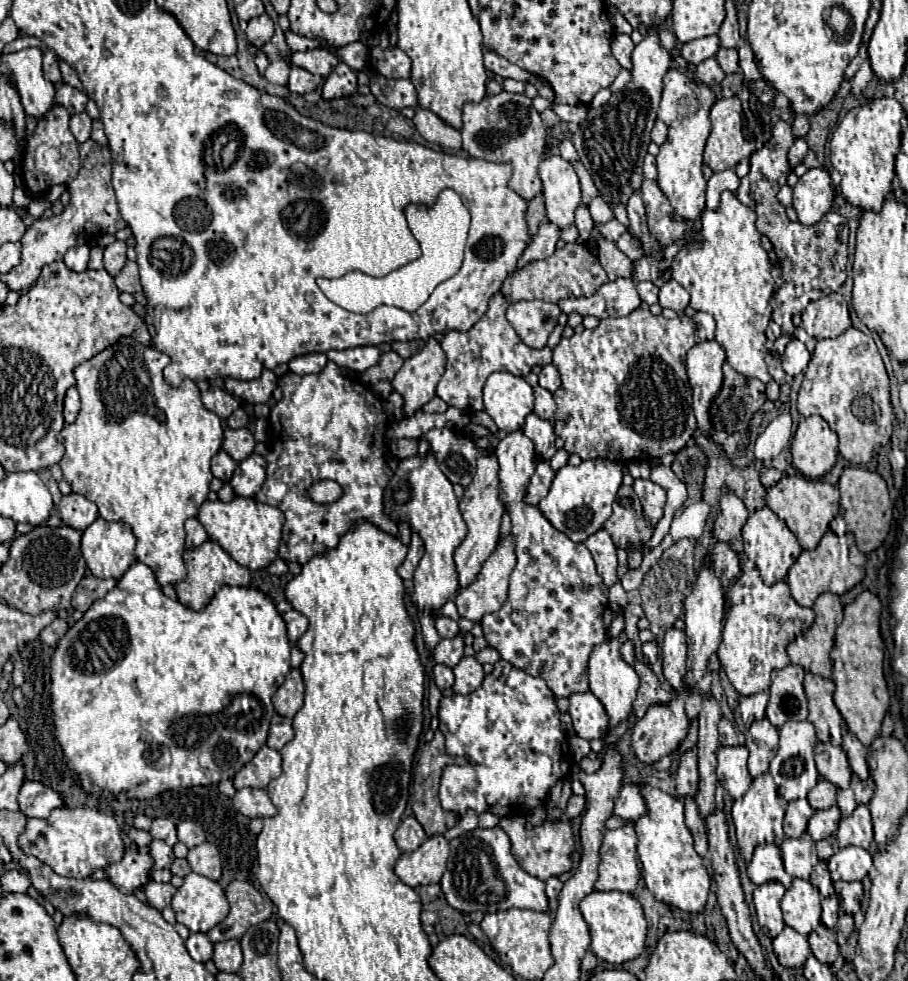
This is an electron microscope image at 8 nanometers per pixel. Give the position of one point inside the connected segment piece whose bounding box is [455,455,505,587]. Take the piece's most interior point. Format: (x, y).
(481, 507)

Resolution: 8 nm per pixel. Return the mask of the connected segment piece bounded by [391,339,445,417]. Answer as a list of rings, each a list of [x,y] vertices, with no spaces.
[[[429,339],[427,345],[413,357],[405,359],[403,367],[397,371],[397,379],[391,381],[393,389],[403,397],[403,417],[413,417],[425,403],[435,397],[435,387],[445,373],[445,353],[435,339]]]

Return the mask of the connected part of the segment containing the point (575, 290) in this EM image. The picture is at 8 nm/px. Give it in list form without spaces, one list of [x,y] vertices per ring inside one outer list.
[[[567,243],[565,247],[557,249],[551,257],[531,261],[523,269],[515,269],[501,285],[503,297],[513,305],[513,301],[525,301],[525,299],[541,299],[549,303],[557,303],[565,297],[589,297],[593,295],[601,285],[605,285],[607,273],[601,267],[597,255],[591,251],[585,243]]]

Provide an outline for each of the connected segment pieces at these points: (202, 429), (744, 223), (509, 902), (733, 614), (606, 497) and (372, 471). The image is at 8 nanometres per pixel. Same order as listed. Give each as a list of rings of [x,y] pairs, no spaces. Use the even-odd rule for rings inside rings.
[[[121,337],[115,345],[79,363],[75,367],[75,379],[81,395],[81,411],[75,423],[65,425],[57,435],[65,447],[59,465],[73,493],[93,501],[105,521],[123,521],[133,529],[137,535],[137,559],[153,569],[159,585],[175,585],[187,575],[183,563],[183,523],[195,517],[207,499],[213,479],[209,461],[221,449],[223,439],[221,419],[217,413],[205,409],[193,380],[185,378],[177,389],[165,383],[163,369],[167,363],[169,357],[165,353],[153,349],[153,345],[141,345],[133,337]]]
[[[723,191],[719,209],[703,209],[701,229],[697,237],[683,245],[671,263],[673,279],[677,279],[691,295],[689,305],[695,311],[705,311],[715,317],[715,339],[725,349],[729,365],[763,383],[771,381],[765,367],[765,329],[771,321],[769,299],[775,289],[771,277],[771,261],[761,247],[761,233],[757,229],[757,213],[743,205],[735,193]]]
[[[475,829],[453,841],[449,841],[451,853],[447,861],[447,871],[441,879],[441,889],[447,903],[463,913],[483,911],[497,913],[511,907],[531,909],[541,913],[551,913],[549,899],[545,895],[545,883],[529,873],[525,873],[511,855],[511,843],[503,829]]]
[[[747,565],[743,569],[741,577],[731,587],[731,609],[725,615],[723,639],[717,649],[723,671],[739,695],[747,697],[769,689],[771,671],[789,665],[785,647],[809,625],[805,619],[807,611],[791,597],[785,581],[765,585],[757,567]]]
[[[593,459],[583,461],[579,467],[565,465],[557,471],[549,495],[539,501],[539,509],[543,517],[561,533],[565,533],[571,541],[583,543],[593,533],[597,533],[603,523],[611,515],[611,505],[615,501],[617,489],[623,479],[623,463],[609,459]]]
[[[329,361],[325,369],[321,369],[321,373],[309,373],[309,375],[285,373],[279,385],[283,395],[269,413],[275,439],[273,439],[271,451],[265,455],[267,477],[259,493],[255,495],[257,501],[273,505],[281,509],[285,515],[279,557],[285,561],[295,561],[299,565],[305,565],[311,557],[325,555],[327,551],[335,549],[339,545],[339,539],[345,533],[353,531],[355,523],[359,521],[369,521],[377,525],[383,533],[399,537],[397,525],[391,523],[383,513],[383,491],[393,475],[385,459],[385,453],[387,453],[385,433],[389,425],[389,415],[385,413],[383,401],[375,399],[373,391],[369,391],[369,387],[363,385],[361,381],[345,377],[343,371],[333,361]],[[321,479],[337,481],[343,489],[341,499],[337,499],[331,505],[321,505],[311,501],[307,495],[307,487]]]

